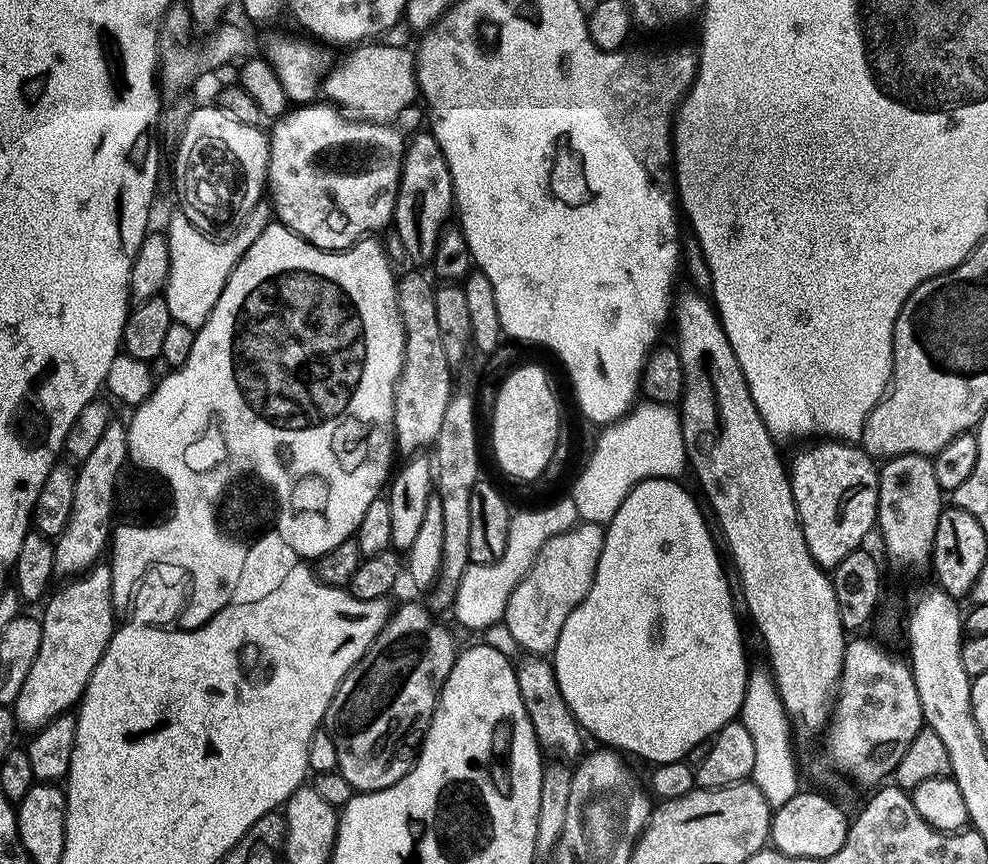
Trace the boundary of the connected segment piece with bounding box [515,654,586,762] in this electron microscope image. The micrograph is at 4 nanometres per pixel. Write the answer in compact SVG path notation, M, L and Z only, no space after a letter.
M528 654L523 658L525 660L521 664L515 665L518 694L522 694L522 706L526 706L530 726L534 726L536 741L545 753L553 752L553 757L564 762L575 761L585 751L586 736L577 724L566 698L562 698L555 667L542 656Z

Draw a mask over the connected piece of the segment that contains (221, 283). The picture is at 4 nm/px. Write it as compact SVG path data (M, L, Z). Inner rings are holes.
M258 206L240 221L231 233L229 240L211 240L207 231L191 224L187 216L177 214L168 220L166 235L169 246L169 276L164 285L162 295L166 306L170 306L170 314L177 324L198 330L208 320L214 310L234 266L246 254L246 250L258 238L266 223L263 207Z

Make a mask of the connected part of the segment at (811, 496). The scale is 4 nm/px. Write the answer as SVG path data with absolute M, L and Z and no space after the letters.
M835 438L816 443L820 444L802 449L790 460L792 493L802 534L814 562L822 569L831 570L846 554L861 547L868 531L877 527L880 473L877 461L855 443Z

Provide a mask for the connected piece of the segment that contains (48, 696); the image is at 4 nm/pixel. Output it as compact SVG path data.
M97 563L87 572L61 584L64 585L60 589L57 587L47 601L48 609L40 620L42 646L38 646L38 658L34 658L34 666L30 666L30 674L22 685L22 694L18 694L14 705L16 722L21 729L35 730L46 726L54 718L71 713L79 705L118 624L117 613L112 607L112 570L107 563Z

